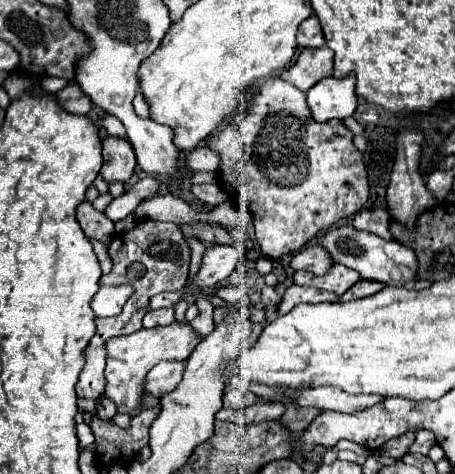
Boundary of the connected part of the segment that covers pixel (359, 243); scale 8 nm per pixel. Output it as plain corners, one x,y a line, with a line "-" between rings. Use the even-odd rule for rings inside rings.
347,223
329,229
323,237
317,237
315,243
329,253
333,263
341,263
349,269
355,269
361,275
361,279
379,281
385,285
399,287
399,285
405,285
409,279
413,279
413,275
417,271
417,259
409,247
403,247
397,241
381,239
381,237
367,233
367,231
359,231

